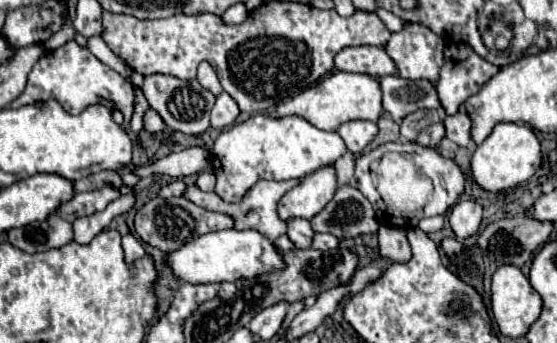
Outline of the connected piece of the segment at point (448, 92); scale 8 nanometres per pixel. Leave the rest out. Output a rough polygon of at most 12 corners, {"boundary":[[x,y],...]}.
{"boundary":[[469,44],[445,46],[437,92],[455,114],[499,68]]}

